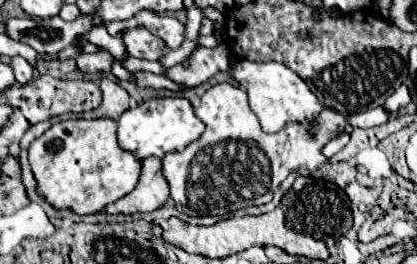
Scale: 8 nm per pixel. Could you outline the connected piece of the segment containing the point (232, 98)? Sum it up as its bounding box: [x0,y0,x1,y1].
[162,83,346,215]

